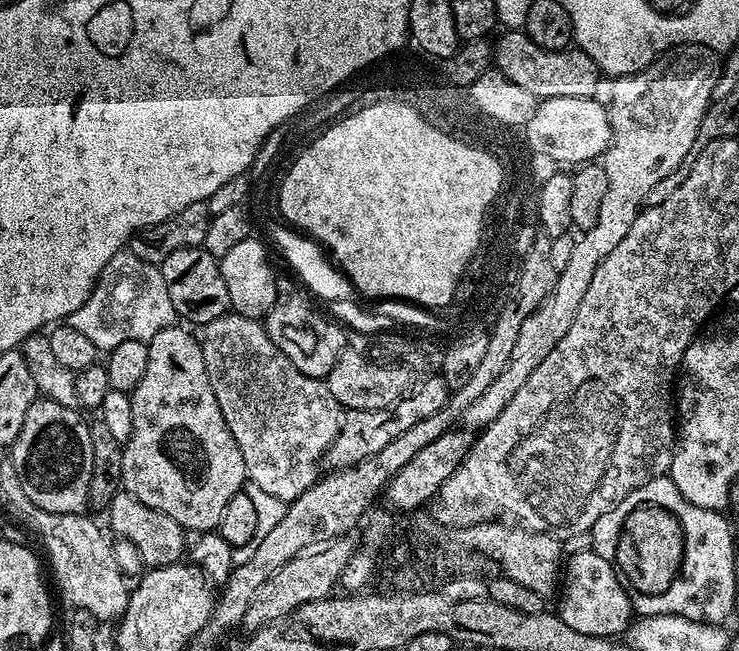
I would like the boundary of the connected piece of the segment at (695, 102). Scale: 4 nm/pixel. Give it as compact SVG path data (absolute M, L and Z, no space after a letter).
M682 44L657 56L654 63L646 66L642 71L629 76L617 76L611 81L612 101L607 101L606 107L612 126L612 141L609 142L608 149L604 151L602 157L606 170L606 198L598 213L598 222L594 222L590 230L579 233L574 251L570 254L566 266L562 266L557 271L554 290L536 307L534 314L530 314L530 318L522 322L522 330L518 334L514 354L506 370L502 370L497 380L487 388L486 394L482 394L482 398L478 398L478 402L474 402L470 410L466 410L462 419L465 429L480 430L492 424L494 418L498 418L498 414L502 414L502 410L510 406L510 398L514 398L514 394L522 390L526 378L530 378L530 374L534 374L534 370L542 366L542 361L550 355L550 350L554 350L554 346L558 346L558 342L566 338L566 330L570 330L570 322L574 322L574 314L578 306L582 306L582 298L586 298L586 290L590 287L590 278L594 278L594 270L598 270L602 258L606 258L606 254L610 254L610 250L614 250L614 246L618 246L618 242L622 242L622 238L630 234L630 226L634 226L634 218L638 218L638 214L645 207L644 199L684 159L687 161L693 155L697 147L698 126L702 126L702 117L716 96L716 83L721 74L722 60L713 49L706 47L705 44Z

